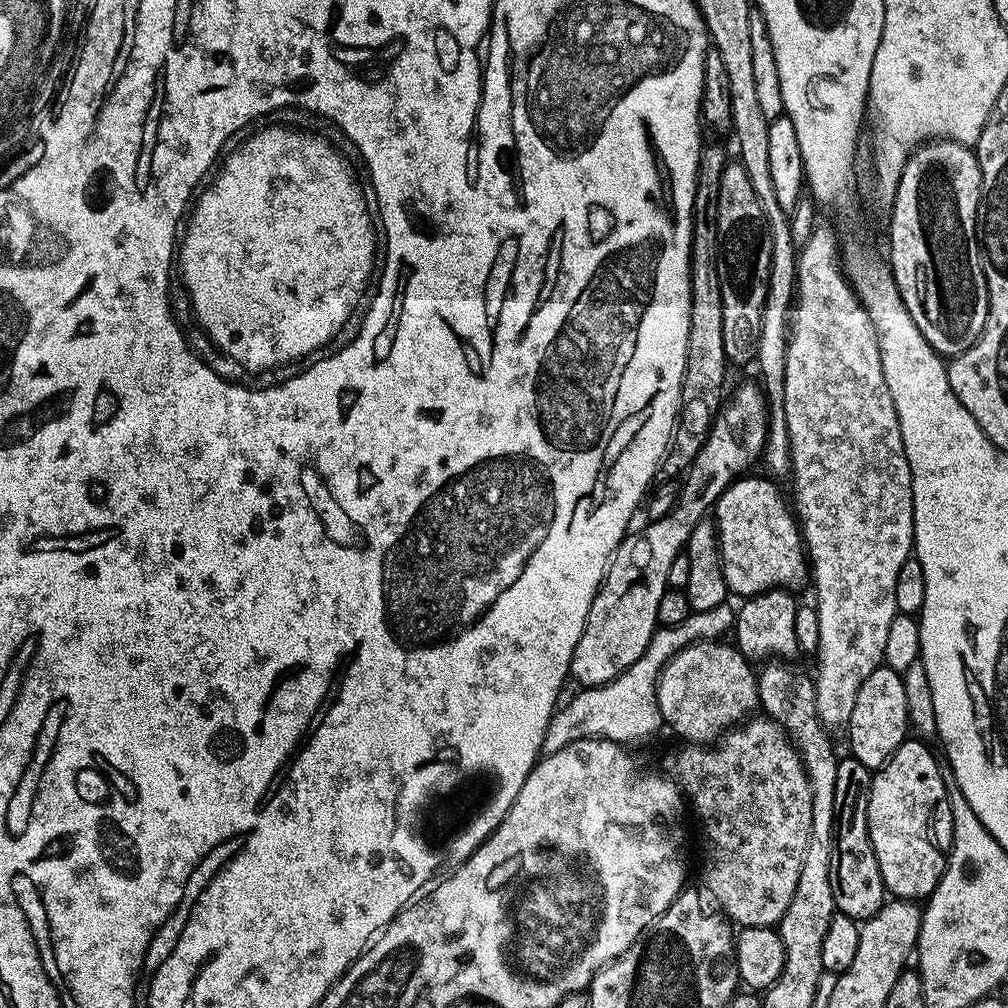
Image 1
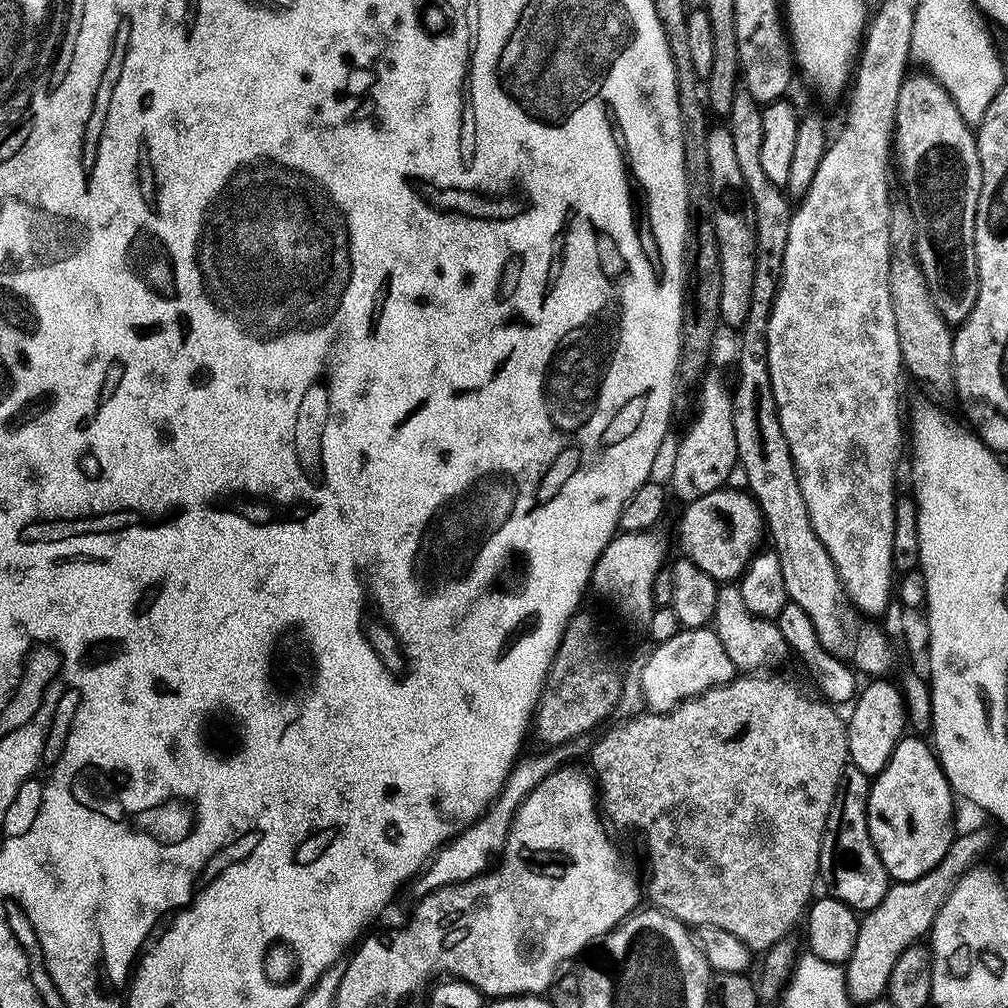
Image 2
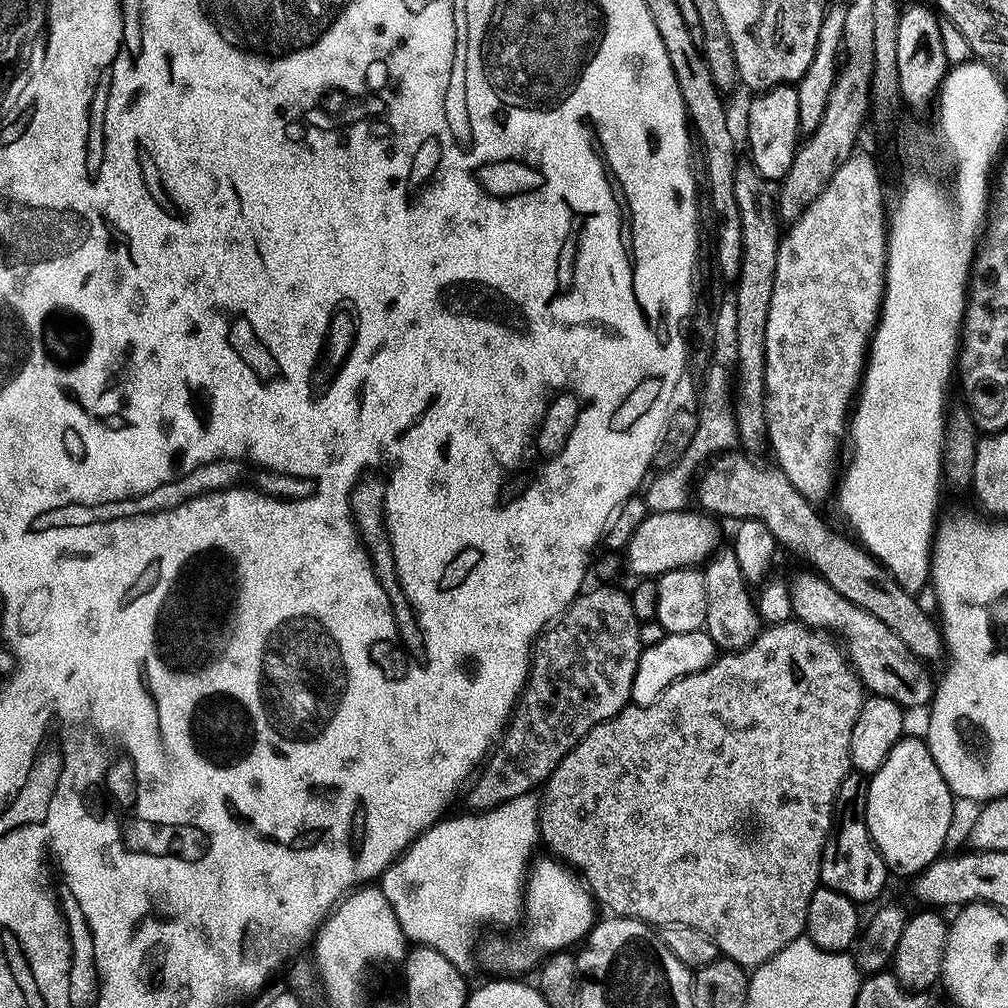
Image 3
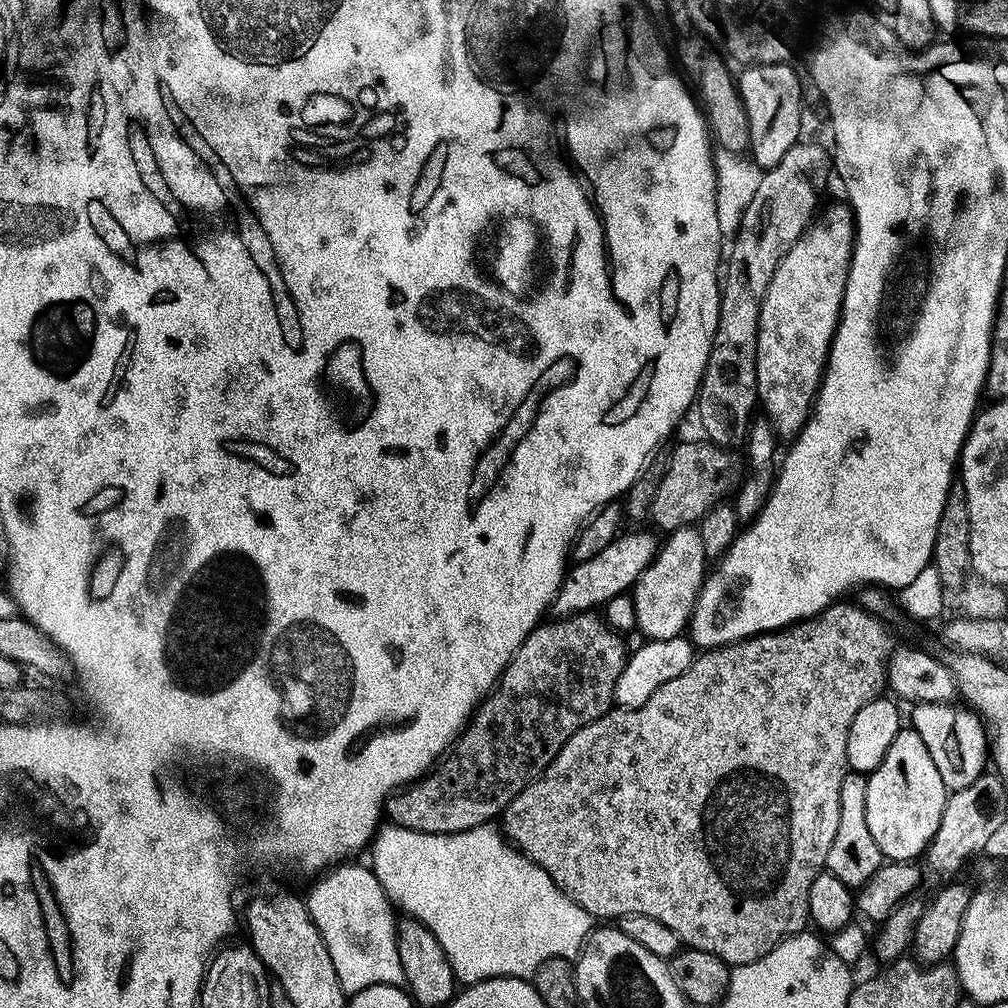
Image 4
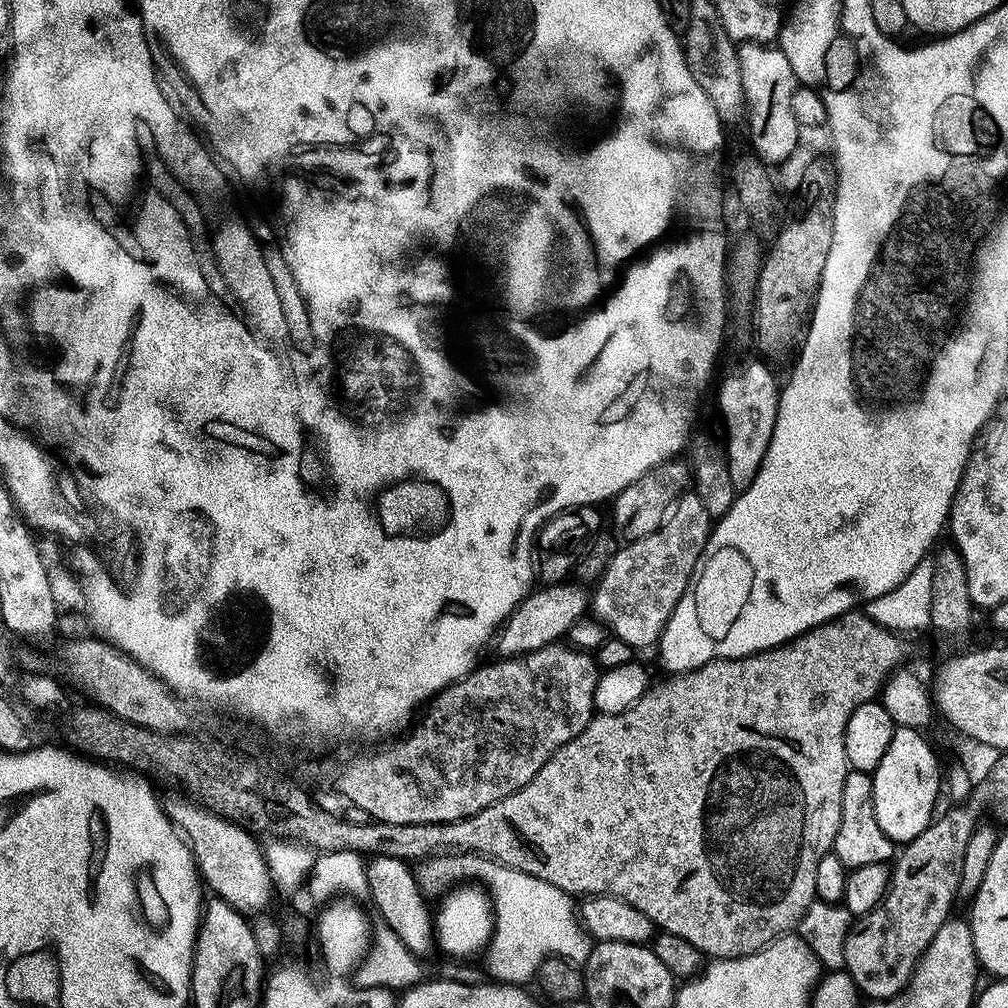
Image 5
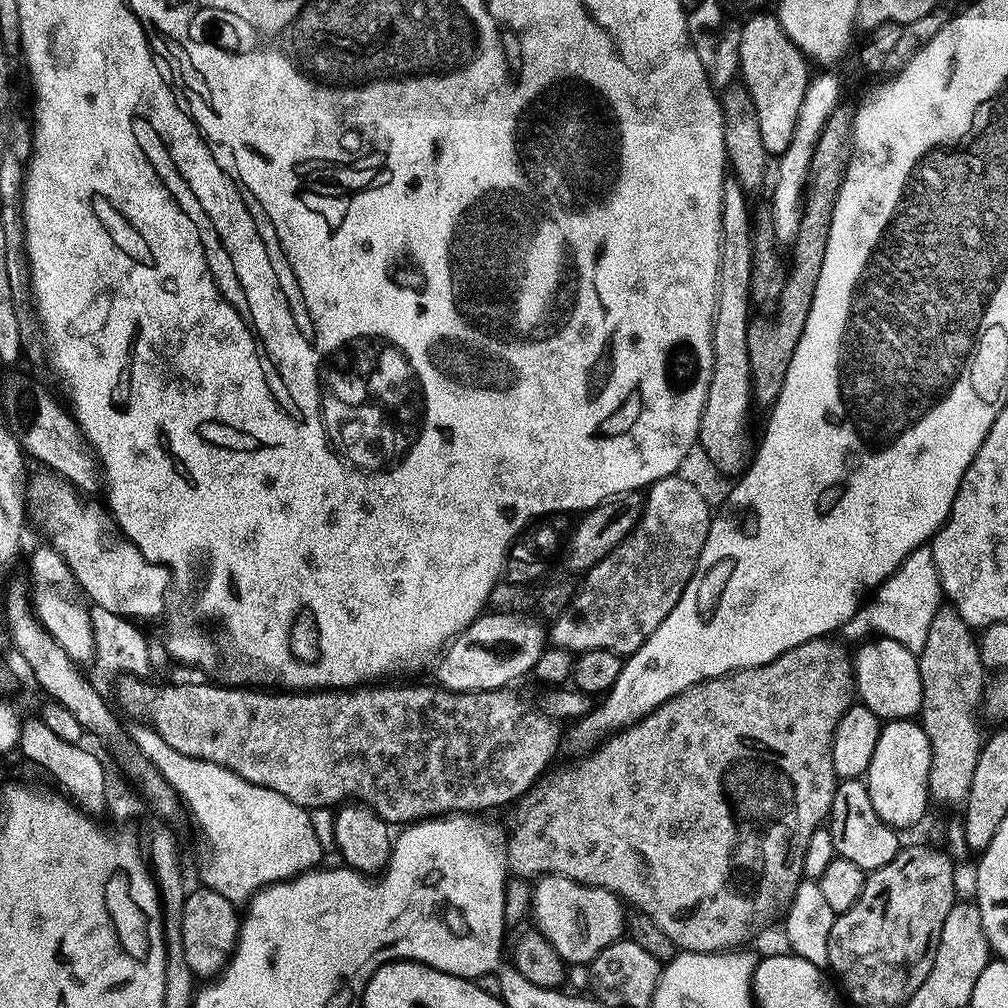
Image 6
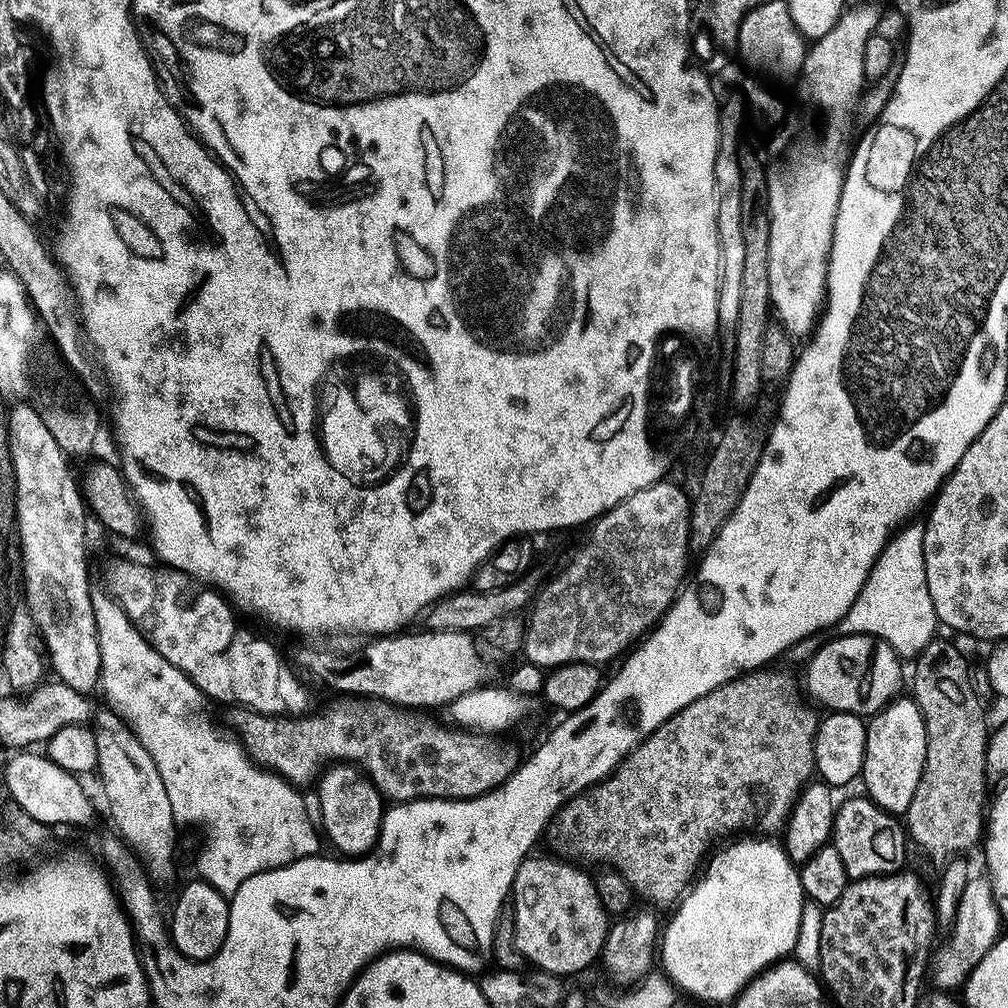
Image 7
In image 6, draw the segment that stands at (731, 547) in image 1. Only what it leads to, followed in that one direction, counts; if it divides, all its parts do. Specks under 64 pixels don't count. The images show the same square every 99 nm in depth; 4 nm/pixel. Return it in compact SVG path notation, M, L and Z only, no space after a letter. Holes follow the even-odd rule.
M512 610L485 611L466 630L458 633L453 640L449 640L446 647L439 653L440 665L436 668L435 683L452 692L485 692L490 688L508 688L515 680L535 669L538 658L542 658L546 647L546 628L535 615L519 616Z

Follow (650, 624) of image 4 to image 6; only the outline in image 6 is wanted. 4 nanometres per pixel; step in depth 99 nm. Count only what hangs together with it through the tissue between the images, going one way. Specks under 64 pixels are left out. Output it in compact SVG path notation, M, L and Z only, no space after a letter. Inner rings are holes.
M673 474L655 480L647 489L640 518L632 527L632 533L583 573L584 581L579 581L573 600L560 616L551 621L550 640L555 647L579 653L601 648L627 658L640 649L642 642L646 642L646 638L650 638L658 626L662 626L666 614L674 610L678 598L682 598L682 590L686 590L698 566L702 546L712 525L713 509L708 509L708 500L695 483L699 484L695 479Z

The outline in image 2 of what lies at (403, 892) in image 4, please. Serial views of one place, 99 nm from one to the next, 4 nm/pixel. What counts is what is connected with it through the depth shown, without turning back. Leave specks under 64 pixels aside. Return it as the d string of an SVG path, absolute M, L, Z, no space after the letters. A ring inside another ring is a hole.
M576 742L557 744L544 750L541 756L526 757L527 755L525 755L523 758L517 759L512 773L509 774L504 788L500 791L500 797L492 802L488 811L479 820L476 820L465 832L460 833L455 840L441 848L428 861L424 871L416 877L414 887L417 888L417 893L436 892L439 888L473 880L475 876L481 876L482 873L489 871L504 850L508 831L516 812L520 809L521 802L538 786L538 782L545 780L557 768L575 761L572 759L579 754L580 746Z

